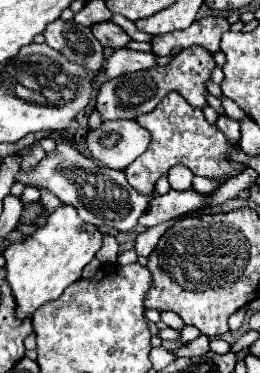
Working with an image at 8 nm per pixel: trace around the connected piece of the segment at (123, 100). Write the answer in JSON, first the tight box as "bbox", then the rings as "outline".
{"bbox":[97,48,215,120],"outline":[[[187,48],[167,66],[155,66],[151,70],[139,70],[133,74],[125,74],[105,82],[97,94],[97,110],[101,112],[103,120],[117,120],[117,118],[137,118],[139,114],[151,112],[159,100],[167,92],[179,92],[189,104],[195,108],[203,108],[205,100],[205,82],[211,78],[211,70],[215,68],[213,54],[205,48]]]}

